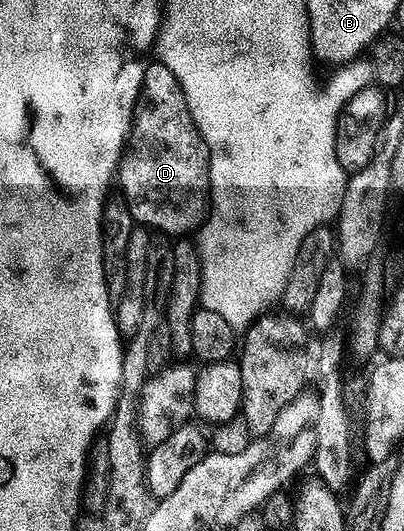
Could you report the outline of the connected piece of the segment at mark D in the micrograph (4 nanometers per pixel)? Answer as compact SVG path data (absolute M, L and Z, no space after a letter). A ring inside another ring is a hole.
M159 62L149 63L144 69L140 98L136 101L132 118L132 132L120 157L118 188L124 191L122 199L137 225L147 226L172 238L183 237L191 228L192 231L199 229L202 217L210 207L208 148L194 126L194 118L190 114L190 106L186 106L186 94L178 78L174 78L174 74Z

